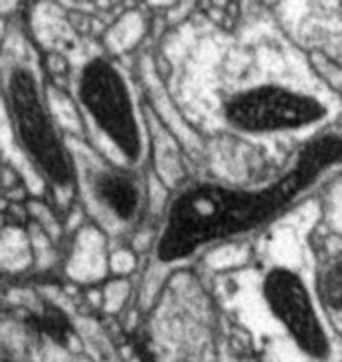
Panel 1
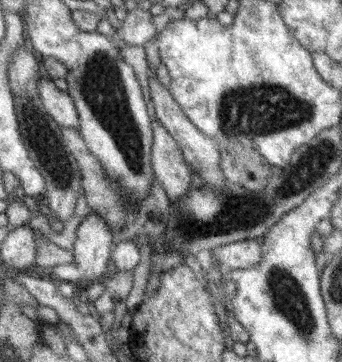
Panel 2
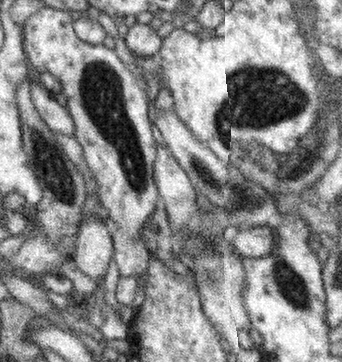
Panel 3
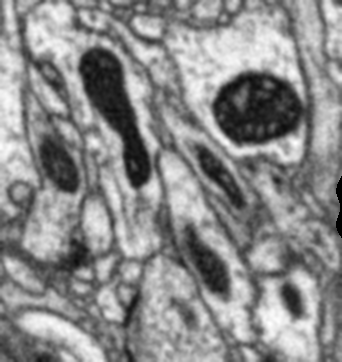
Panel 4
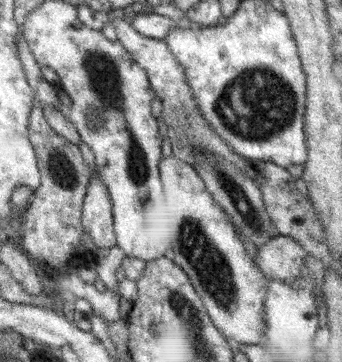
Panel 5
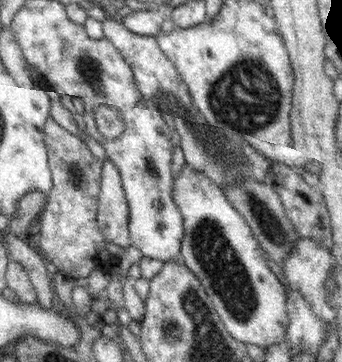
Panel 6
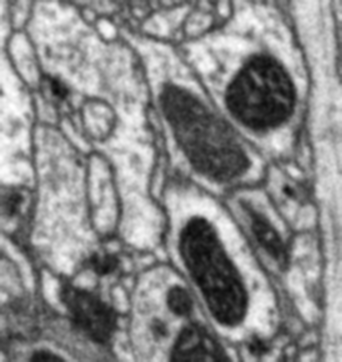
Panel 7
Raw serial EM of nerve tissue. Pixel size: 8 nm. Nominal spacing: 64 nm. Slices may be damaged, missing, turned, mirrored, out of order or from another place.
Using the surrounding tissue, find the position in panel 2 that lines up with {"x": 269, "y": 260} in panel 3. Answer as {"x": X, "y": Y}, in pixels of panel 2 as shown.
{"x": 269, "y": 272}

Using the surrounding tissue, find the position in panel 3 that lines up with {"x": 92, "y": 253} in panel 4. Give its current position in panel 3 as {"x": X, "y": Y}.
{"x": 92, "y": 265}

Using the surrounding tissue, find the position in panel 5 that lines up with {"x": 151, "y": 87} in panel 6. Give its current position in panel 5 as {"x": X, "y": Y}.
{"x": 164, "y": 90}

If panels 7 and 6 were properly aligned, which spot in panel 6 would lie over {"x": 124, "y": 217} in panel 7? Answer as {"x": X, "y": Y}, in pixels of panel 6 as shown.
{"x": 137, "y": 220}

